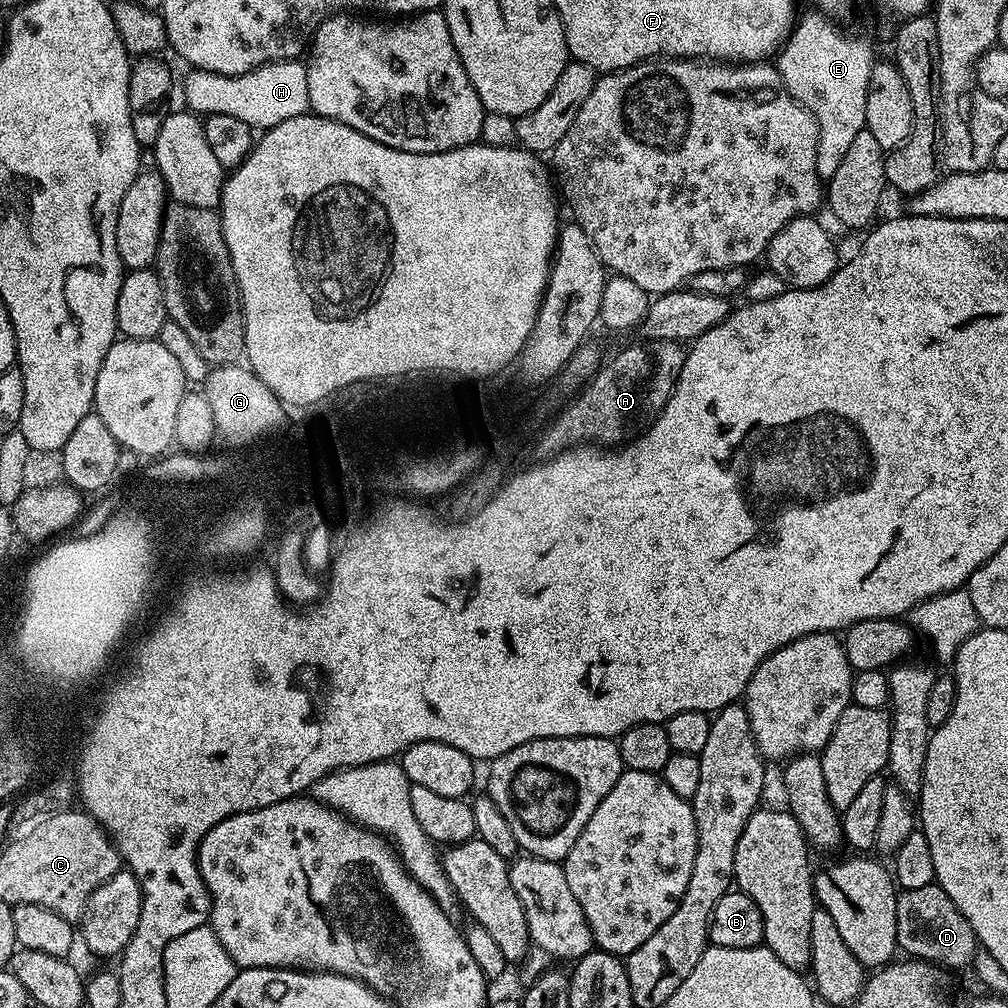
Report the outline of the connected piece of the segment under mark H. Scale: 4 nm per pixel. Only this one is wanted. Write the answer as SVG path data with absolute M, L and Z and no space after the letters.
M299 59L279 60L273 64L263 64L246 74L238 74L237 76L223 76L201 68L188 70L184 76L184 100L189 105L185 105L201 117L230 114L230 118L239 118L241 122L249 124L253 130L267 130L278 126L278 122L298 118L309 111L310 86L306 82L307 73L307 67Z

